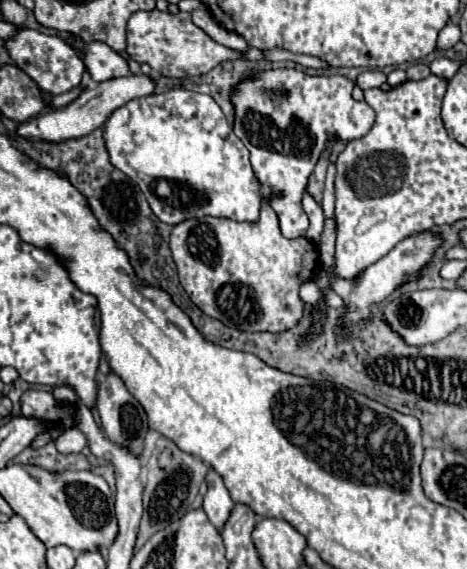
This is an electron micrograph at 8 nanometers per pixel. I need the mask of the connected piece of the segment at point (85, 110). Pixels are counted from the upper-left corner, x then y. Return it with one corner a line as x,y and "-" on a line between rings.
128,75
128,77
118,77
118,79
110,79
104,83
92,83
86,91
82,91
82,95
72,101
68,107
62,107
58,111
46,111
42,115
38,115
32,121
26,121
18,127
18,133
22,137
28,139
42,139
42,141
66,141
66,139
78,139
84,137
88,133
92,133
94,129
102,127
104,121
112,115
112,109
120,109
120,105
126,105
128,101
132,101
132,97
146,97
154,91
154,81
148,75

